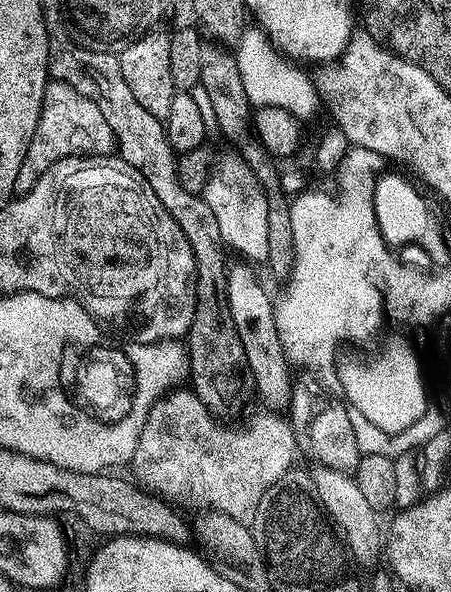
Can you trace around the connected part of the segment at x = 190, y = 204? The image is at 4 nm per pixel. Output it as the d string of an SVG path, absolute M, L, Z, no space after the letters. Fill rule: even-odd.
M63 32L50 33L47 67L50 79L60 80L76 94L95 103L97 110L101 110L101 114L105 116L109 130L115 135L118 159L142 176L144 184L153 190L153 194L157 194L161 206L169 210L173 222L177 222L177 226L181 228L181 234L185 234L195 259L195 309L193 322L185 337L190 387L211 412L231 412L243 396L247 359L227 305L227 276L225 259L223 260L225 245L217 220L202 195L181 186L177 174L177 153L169 146L164 121L153 118L153 114L149 114L149 110L145 110L145 106L141 106L137 98L133 98L125 78L121 78L118 55L113 52L95 52L68 36Z

